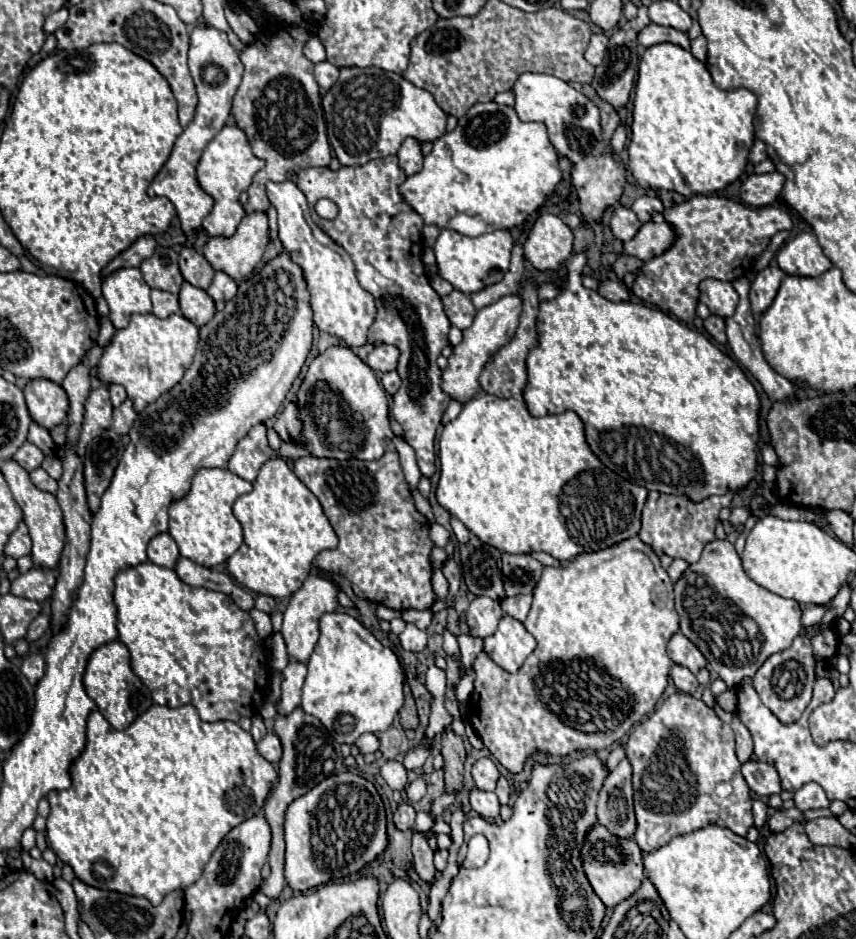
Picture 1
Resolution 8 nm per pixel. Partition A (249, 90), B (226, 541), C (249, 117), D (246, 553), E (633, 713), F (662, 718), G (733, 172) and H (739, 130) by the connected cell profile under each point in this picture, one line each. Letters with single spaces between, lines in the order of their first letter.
A C
B
D
E
F
G H

